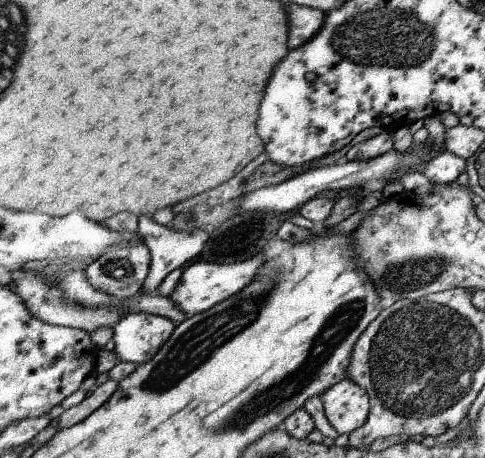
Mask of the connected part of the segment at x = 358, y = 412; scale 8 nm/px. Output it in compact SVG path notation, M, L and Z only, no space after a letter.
M343 378L320 394L322 411L337 434L349 434L365 422L369 412L365 389Z

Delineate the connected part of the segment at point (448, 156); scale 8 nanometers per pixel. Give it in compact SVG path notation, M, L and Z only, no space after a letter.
M445 150L429 159L421 173L433 185L440 185L455 181L465 168L465 160Z

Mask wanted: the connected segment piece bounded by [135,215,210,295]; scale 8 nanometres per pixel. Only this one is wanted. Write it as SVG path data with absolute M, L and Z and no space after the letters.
M143 215L138 218L138 228L135 230L142 239L142 243L149 249L150 265L149 272L143 281L141 294L155 294L157 286L165 278L165 275L175 268L181 268L181 264L193 261L204 248L204 245L210 238L210 228L201 226L189 231L175 231L169 226L156 224L150 216Z

